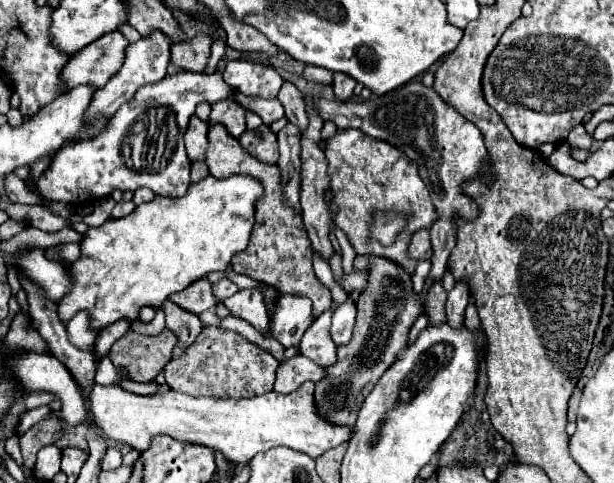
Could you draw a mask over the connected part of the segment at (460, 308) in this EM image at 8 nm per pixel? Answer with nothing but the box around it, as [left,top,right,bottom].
[447,279,469,327]

